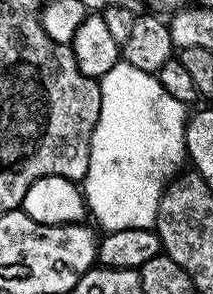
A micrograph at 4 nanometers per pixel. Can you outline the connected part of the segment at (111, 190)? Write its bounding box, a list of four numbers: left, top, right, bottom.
[83,59,187,233]

